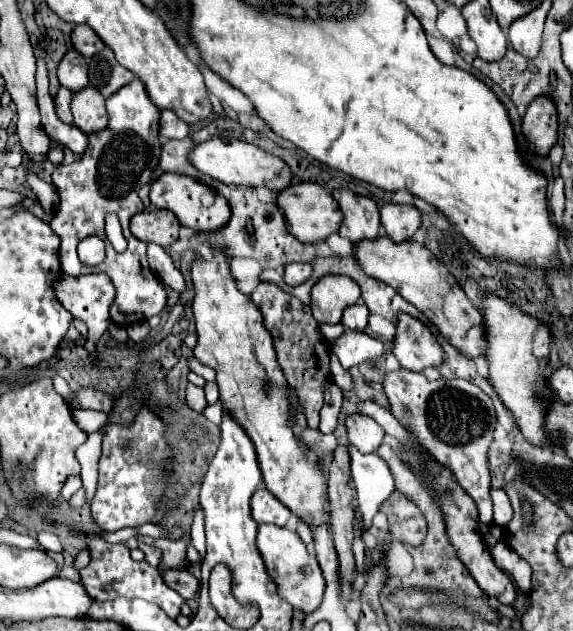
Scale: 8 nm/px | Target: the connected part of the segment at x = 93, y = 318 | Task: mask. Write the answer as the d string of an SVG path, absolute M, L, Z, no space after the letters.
M61 272L61 280L53 284L53 290L57 292L57 300L61 300L63 308L69 310L69 314L75 320L81 320L89 328L89 338L85 342L85 348L93 354L97 340L107 332L109 328L109 308L115 300L115 288L111 280L105 274L87 274L87 276L65 276Z

